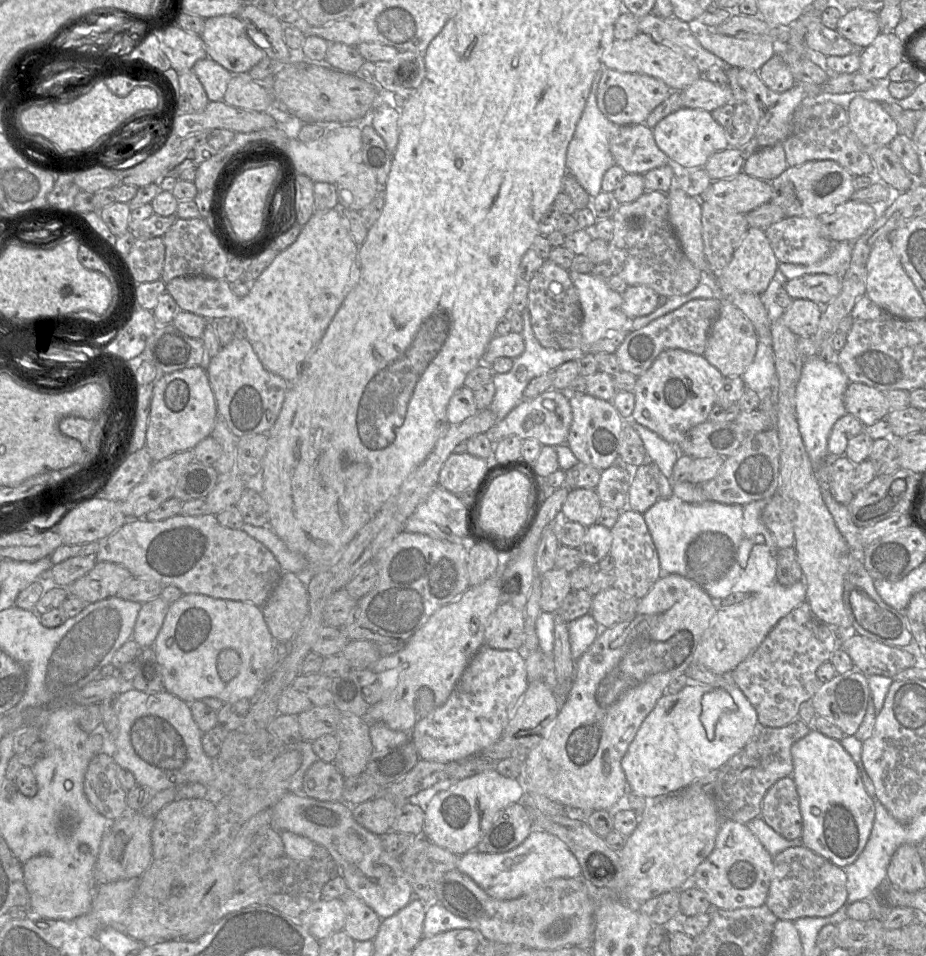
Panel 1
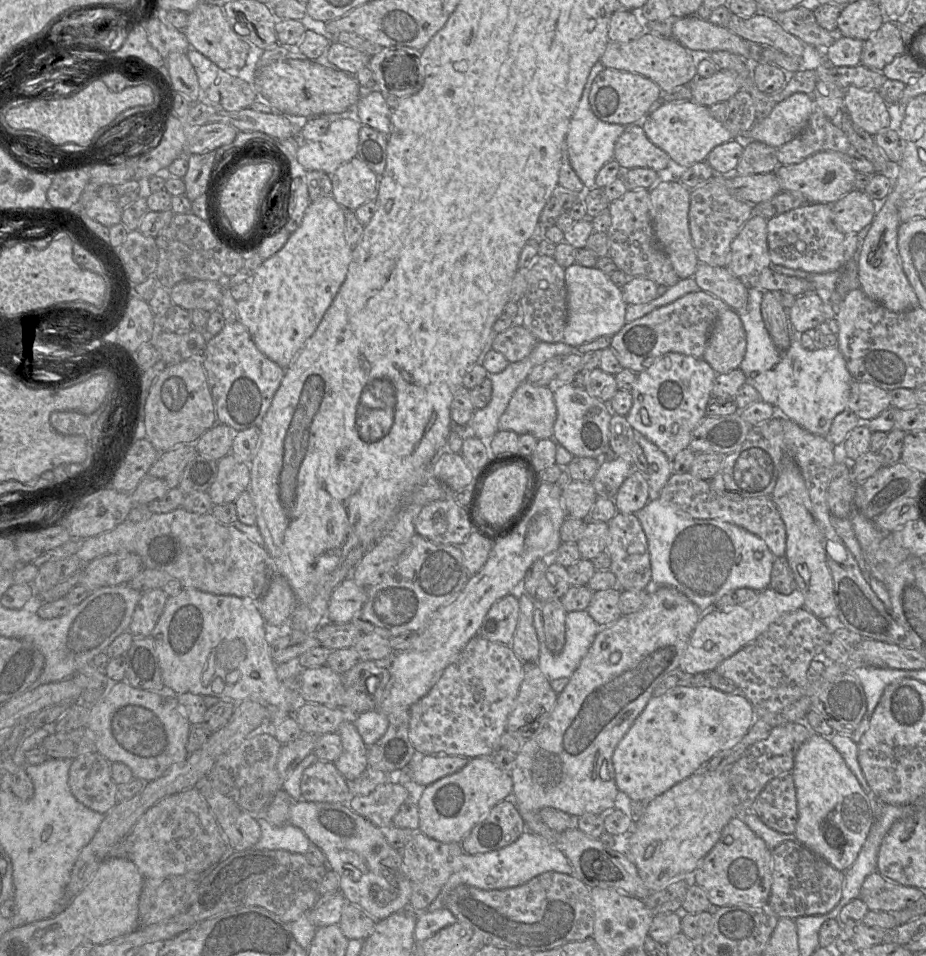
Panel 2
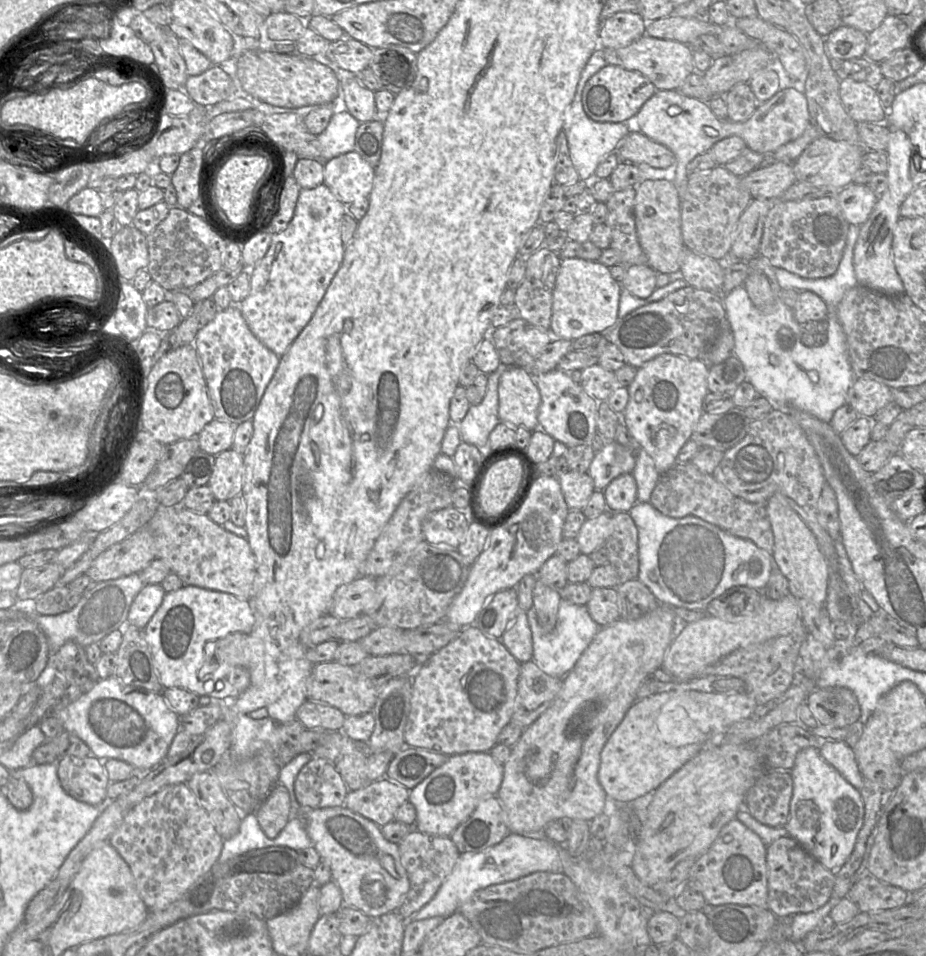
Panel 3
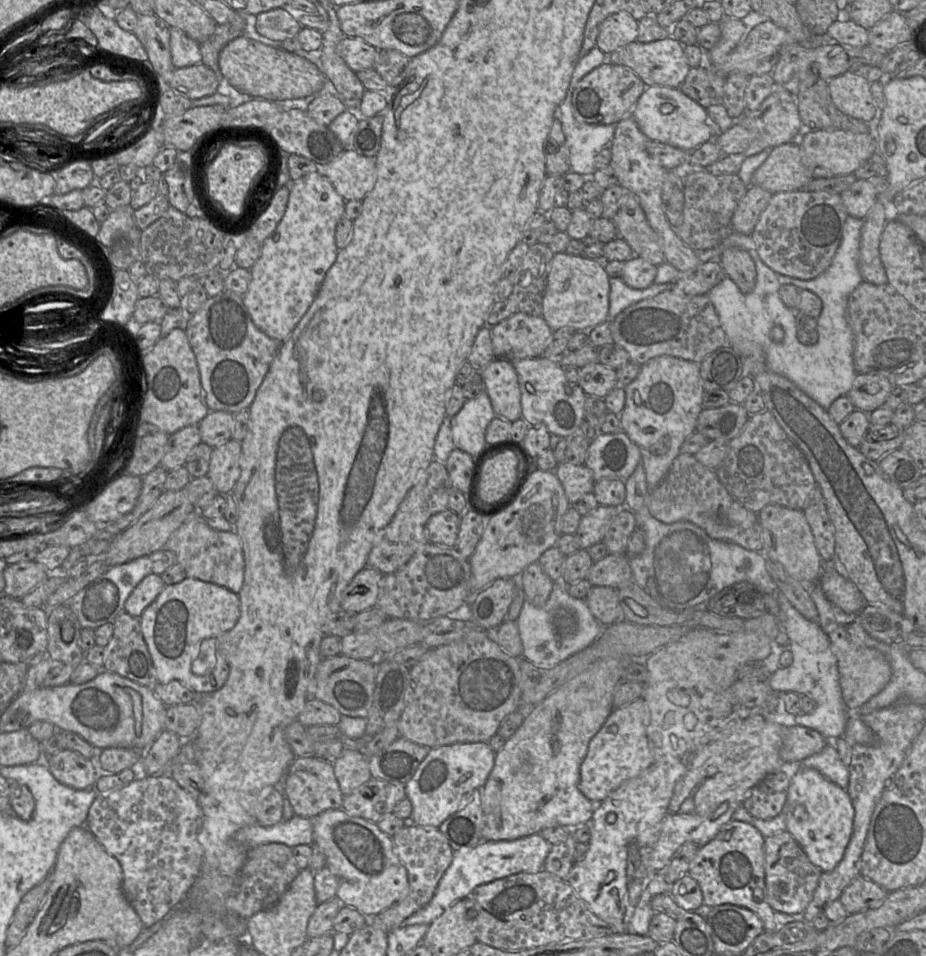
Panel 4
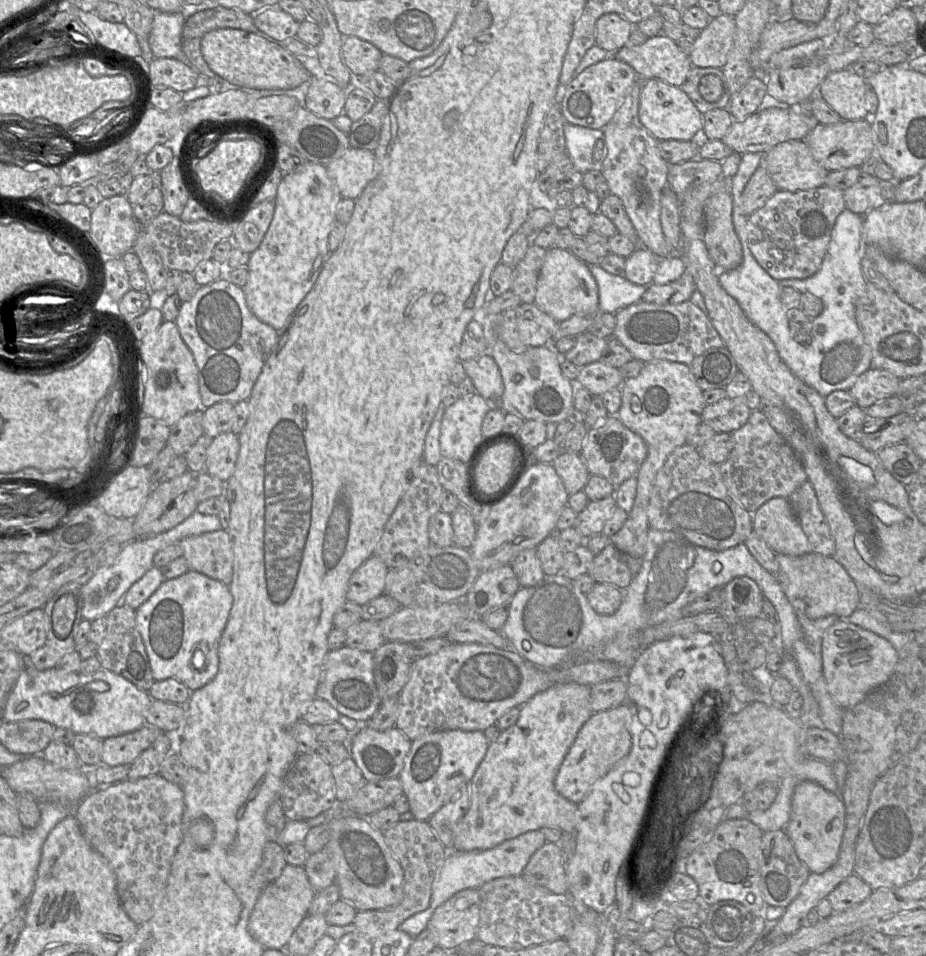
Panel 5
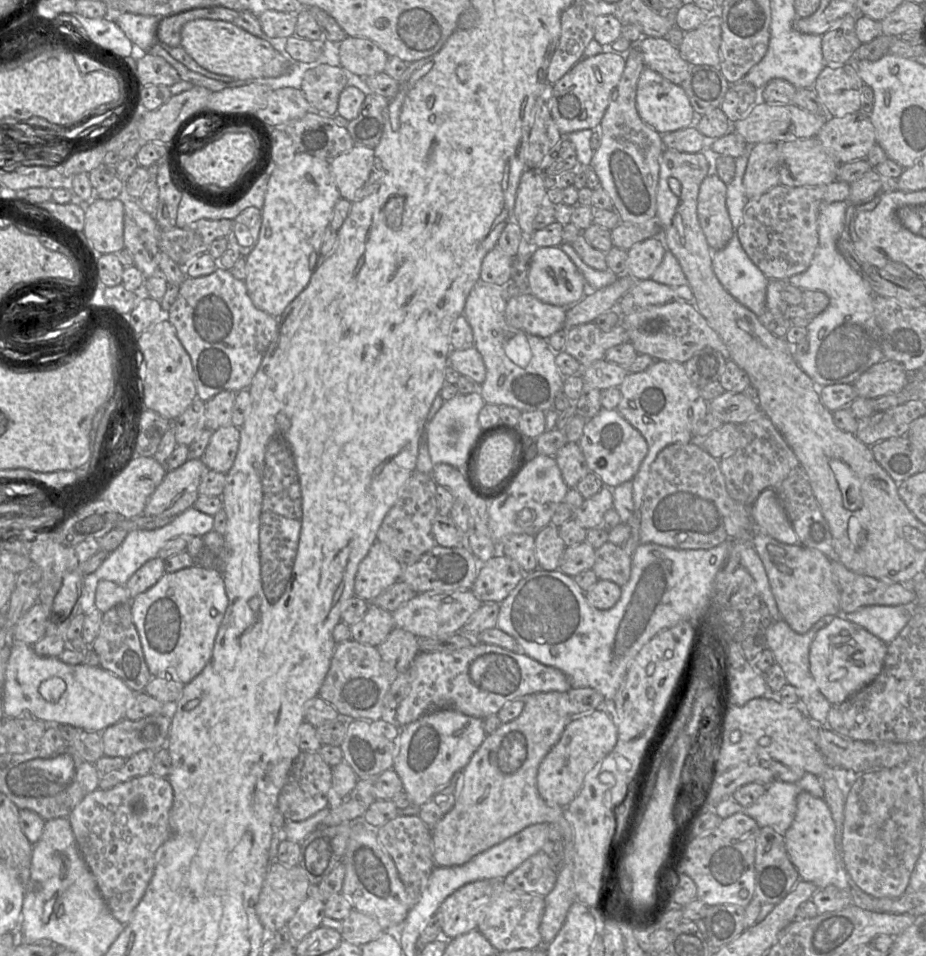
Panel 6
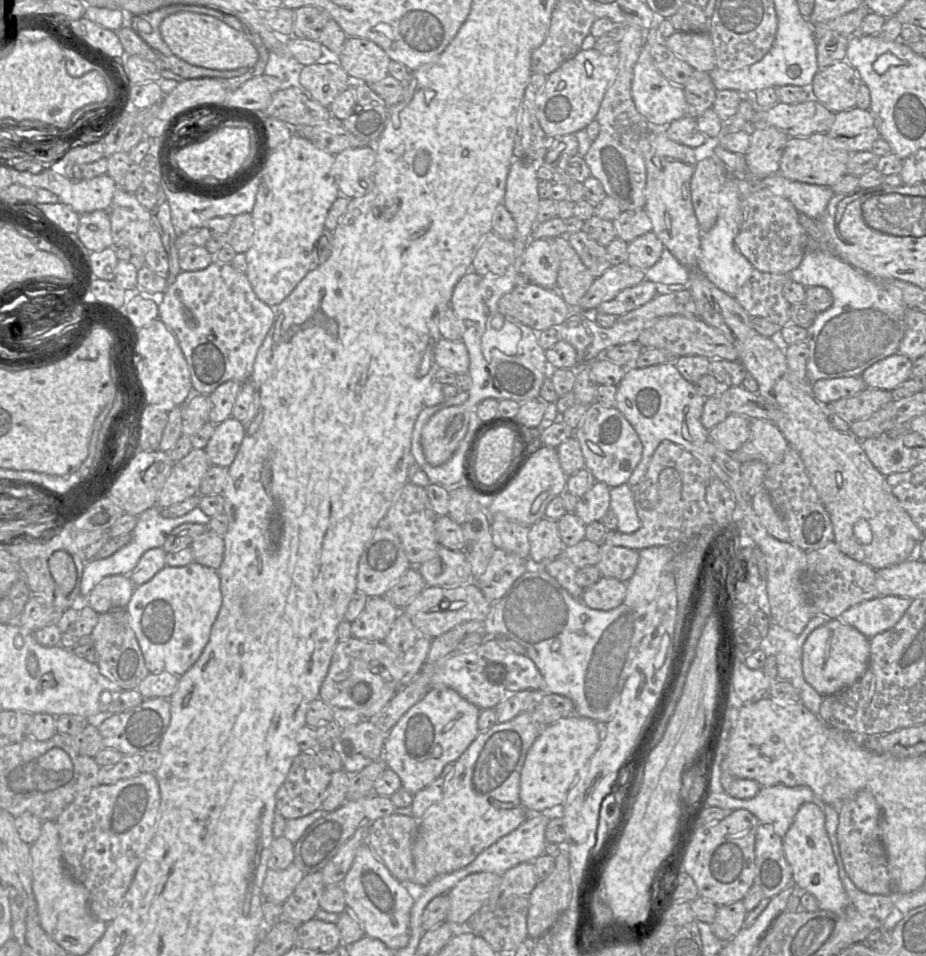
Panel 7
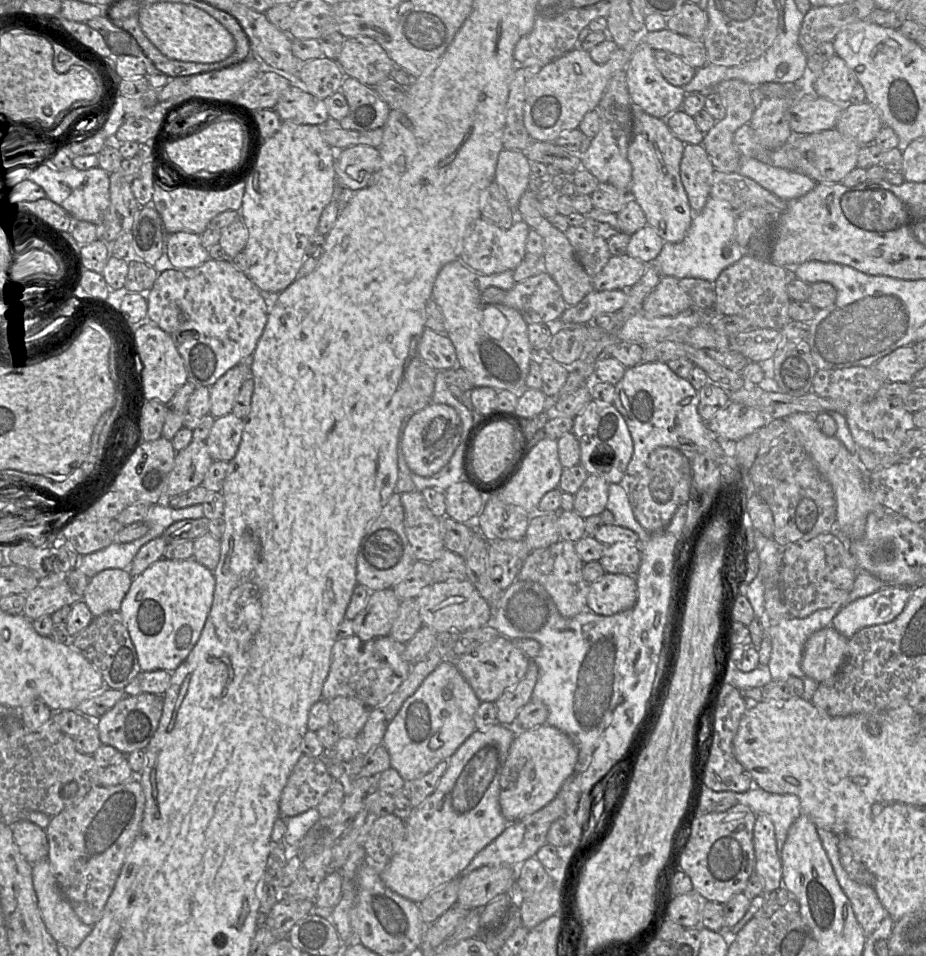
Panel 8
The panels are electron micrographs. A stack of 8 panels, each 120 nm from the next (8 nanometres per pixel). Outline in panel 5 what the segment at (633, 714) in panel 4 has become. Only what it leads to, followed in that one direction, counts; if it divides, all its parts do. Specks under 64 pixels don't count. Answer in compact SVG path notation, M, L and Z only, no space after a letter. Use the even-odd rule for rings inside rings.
M624 703L606 711L593 713L579 730L555 776L554 786L557 792L578 805L593 785L629 754L632 746L632 721L632 711Z

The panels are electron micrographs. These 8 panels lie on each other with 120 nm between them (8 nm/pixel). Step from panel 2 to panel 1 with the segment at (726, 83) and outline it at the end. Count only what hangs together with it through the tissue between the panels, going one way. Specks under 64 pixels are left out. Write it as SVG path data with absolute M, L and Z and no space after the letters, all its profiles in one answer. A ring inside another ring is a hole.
M701 75L682 93L682 107L713 111L727 103L732 103L733 93L728 85L717 85Z

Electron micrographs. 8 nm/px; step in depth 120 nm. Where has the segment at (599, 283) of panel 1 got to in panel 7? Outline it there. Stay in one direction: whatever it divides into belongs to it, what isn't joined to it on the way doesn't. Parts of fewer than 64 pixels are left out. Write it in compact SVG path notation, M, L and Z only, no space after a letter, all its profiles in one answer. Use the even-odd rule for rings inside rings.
M532 238L524 251L524 267L533 283L556 289L559 258L547 239Z

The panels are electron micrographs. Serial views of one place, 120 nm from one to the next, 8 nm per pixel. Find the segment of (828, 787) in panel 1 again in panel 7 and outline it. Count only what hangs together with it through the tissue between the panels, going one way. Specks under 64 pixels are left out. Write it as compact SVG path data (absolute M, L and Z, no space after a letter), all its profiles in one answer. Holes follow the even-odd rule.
M812 802L802 804L796 813L790 828L782 838L782 845L785 858L792 870L793 885L800 891L806 891L812 894L818 901L819 910L844 913L846 908L850 905L850 899L843 888L838 874L838 866L825 829L825 815L822 808Z

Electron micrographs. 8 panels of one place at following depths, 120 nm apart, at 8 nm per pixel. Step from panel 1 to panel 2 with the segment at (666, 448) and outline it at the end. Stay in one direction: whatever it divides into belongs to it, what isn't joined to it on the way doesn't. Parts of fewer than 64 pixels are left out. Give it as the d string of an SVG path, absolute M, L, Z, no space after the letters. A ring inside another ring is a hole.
M634 430L634 439L643 449L649 465L647 473L649 498L658 499L661 490L673 474L672 463L653 442L636 430Z

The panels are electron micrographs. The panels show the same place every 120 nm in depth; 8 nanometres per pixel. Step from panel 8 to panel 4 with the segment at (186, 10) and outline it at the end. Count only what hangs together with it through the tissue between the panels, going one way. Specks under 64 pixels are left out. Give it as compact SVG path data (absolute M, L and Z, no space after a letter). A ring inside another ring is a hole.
M240 36L226 44L219 53L222 75L238 91L263 97L266 102L298 99L326 90L326 77L319 68L295 53L280 50L251 38Z

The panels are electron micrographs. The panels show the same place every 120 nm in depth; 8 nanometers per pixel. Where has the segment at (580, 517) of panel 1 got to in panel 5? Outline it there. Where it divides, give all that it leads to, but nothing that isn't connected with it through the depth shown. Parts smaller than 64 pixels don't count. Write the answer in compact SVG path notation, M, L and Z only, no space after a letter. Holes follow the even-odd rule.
M562 451L553 466L570 495L584 489L590 473L579 453Z

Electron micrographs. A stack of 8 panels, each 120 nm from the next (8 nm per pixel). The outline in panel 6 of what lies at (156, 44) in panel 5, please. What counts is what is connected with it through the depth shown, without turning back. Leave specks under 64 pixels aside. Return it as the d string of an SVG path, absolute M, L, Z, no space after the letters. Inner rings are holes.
M112 13L110 17L114 19L127 38L144 51L149 51L157 42L157 27L160 20L164 18L133 13Z

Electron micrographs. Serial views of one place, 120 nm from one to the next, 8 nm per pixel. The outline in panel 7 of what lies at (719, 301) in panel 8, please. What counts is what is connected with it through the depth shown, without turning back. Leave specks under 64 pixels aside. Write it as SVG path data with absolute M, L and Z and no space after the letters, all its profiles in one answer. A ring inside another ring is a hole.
M754 268L749 280L737 291L735 299L750 317L761 317L781 329L790 323L790 303L783 296L784 286L791 280L788 274L773 274Z

